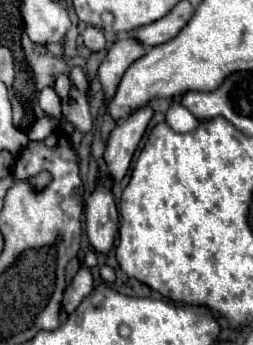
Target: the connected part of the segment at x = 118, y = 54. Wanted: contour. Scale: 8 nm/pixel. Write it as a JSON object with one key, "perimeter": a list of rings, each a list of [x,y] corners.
{"perimeter":[[[121,37],[107,53],[107,57],[99,65],[99,81],[103,85],[105,99],[113,99],[117,85],[121,81],[121,75],[127,71],[127,67],[137,61],[145,53],[145,47],[137,43],[133,37]]]}

